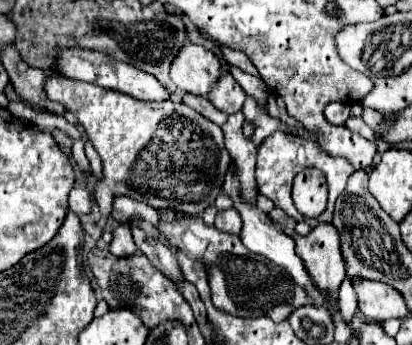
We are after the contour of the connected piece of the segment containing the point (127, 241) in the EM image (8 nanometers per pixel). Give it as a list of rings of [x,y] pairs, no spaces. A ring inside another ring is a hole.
[[[120,224],[114,232],[112,232],[112,244],[110,244],[110,252],[116,256],[132,256],[138,248],[132,240],[132,232],[128,224]]]

